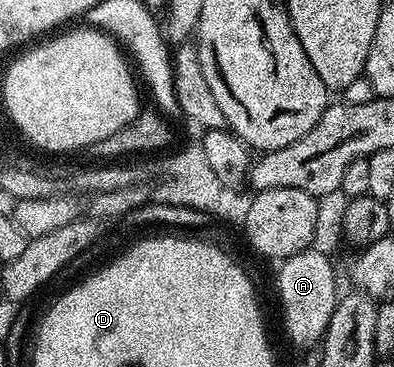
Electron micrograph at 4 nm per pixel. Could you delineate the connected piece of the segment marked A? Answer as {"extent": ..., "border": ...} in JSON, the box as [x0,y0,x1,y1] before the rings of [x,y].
{"extent":[278,247,337,350],"border":[[[309,247],[278,265],[279,304],[283,307],[283,324],[287,327],[288,338],[299,350],[314,349],[327,333],[327,327],[333,318],[337,295],[335,296],[335,268],[331,262],[331,256]]]}

